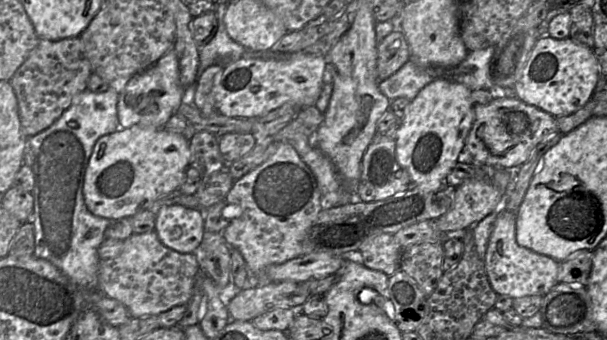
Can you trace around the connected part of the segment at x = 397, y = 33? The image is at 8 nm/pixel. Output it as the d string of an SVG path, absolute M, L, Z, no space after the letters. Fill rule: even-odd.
M393 30L377 45L378 83L410 60L410 48L401 30Z

